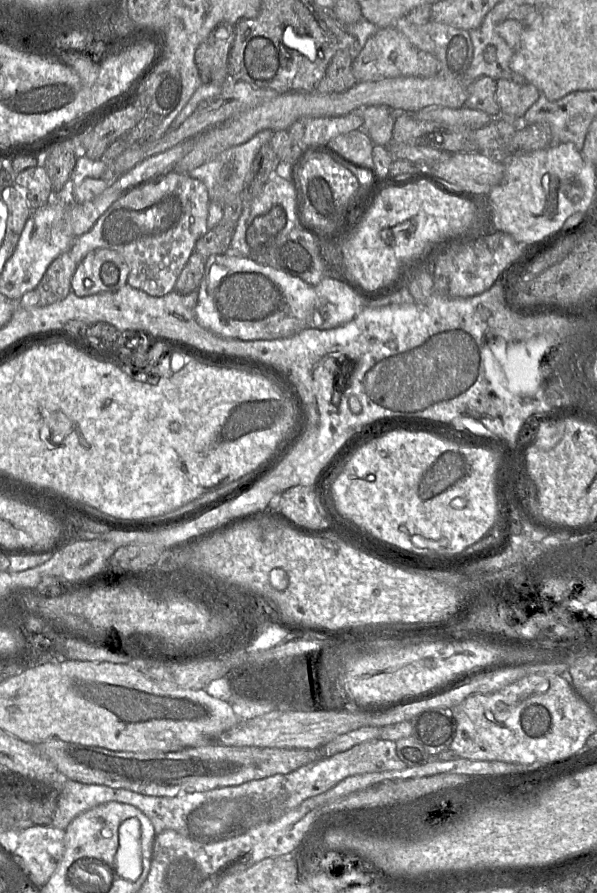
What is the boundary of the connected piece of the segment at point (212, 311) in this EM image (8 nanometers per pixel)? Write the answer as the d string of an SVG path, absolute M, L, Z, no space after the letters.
M226 254L206 258L197 296L195 315L202 327L244 341L291 337L307 329L307 317L315 308L314 286L252 259Z

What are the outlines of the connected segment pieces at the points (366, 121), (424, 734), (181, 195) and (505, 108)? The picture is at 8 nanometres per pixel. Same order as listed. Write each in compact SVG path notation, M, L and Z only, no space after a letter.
M370 106L362 110L362 130L375 145L386 147L392 141L396 111L388 106Z
M431 708L409 720L413 737L432 756L450 749L456 734L456 720L452 709Z
M169 171L129 190L103 213L92 228L75 239L70 248L71 257L77 263L91 251L105 248L118 252L129 266L127 284L150 296L164 296L175 289L177 279L195 245L208 231L210 196L205 184L187 173Z
M499 79L496 83L496 100L501 115L509 119L522 119L540 95L538 89L526 81Z

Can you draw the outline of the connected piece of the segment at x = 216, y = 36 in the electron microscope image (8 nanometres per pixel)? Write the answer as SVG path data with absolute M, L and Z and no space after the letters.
M229 23L218 24L195 52L195 63L203 84L222 84L229 79L229 53L235 29Z

